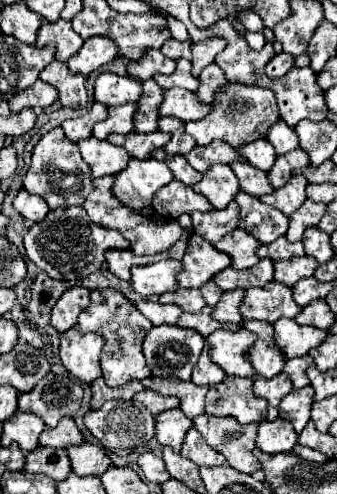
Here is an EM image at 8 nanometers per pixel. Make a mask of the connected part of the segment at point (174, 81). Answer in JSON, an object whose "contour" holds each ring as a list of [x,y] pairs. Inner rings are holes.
{"contour":[[[177,59],[177,69],[171,75],[155,75],[153,81],[161,89],[171,89],[171,87],[183,87],[187,91],[195,91],[199,87],[197,77],[191,75],[191,63],[187,59]]]}

